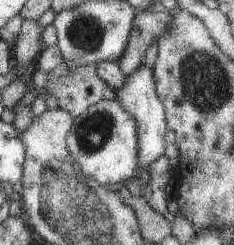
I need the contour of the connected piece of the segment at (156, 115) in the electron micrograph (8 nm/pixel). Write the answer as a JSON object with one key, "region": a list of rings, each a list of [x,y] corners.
{"region":[[[142,62],[142,66],[138,66],[138,70],[134,70],[130,76],[126,78],[124,86],[115,91],[117,100],[126,108],[128,112],[136,118],[139,124],[139,154],[142,170],[146,170],[156,160],[164,154],[164,134],[166,134],[166,120],[164,120],[164,107],[159,92],[157,90],[154,69]]]}

